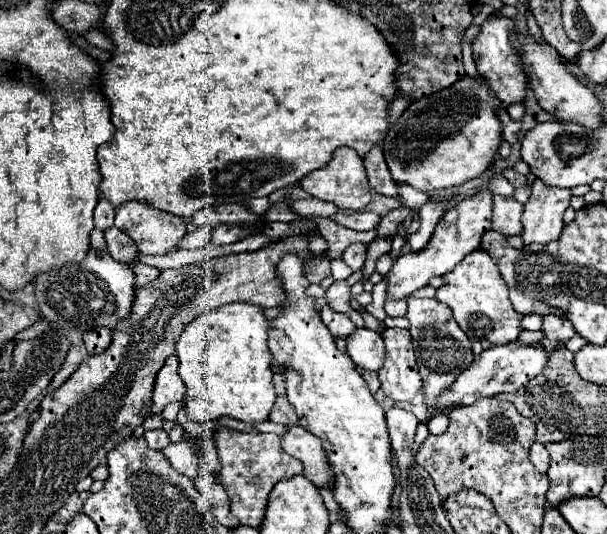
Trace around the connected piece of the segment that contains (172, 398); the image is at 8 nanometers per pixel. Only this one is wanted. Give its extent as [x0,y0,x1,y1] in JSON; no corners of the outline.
[151,356,185,414]

